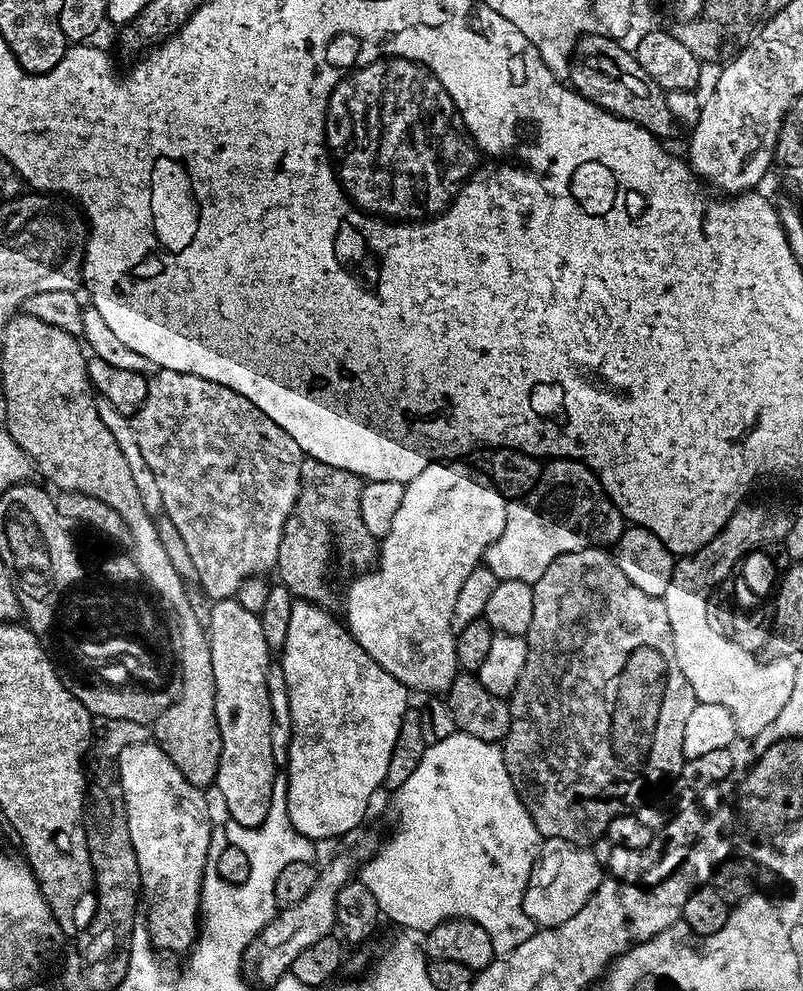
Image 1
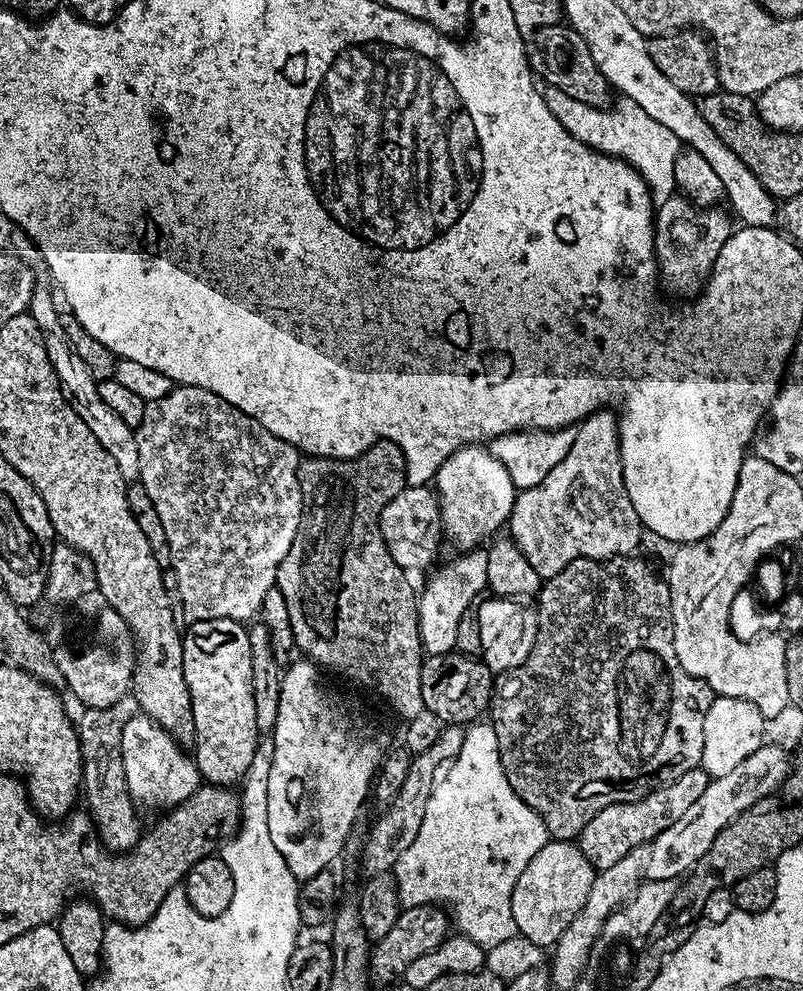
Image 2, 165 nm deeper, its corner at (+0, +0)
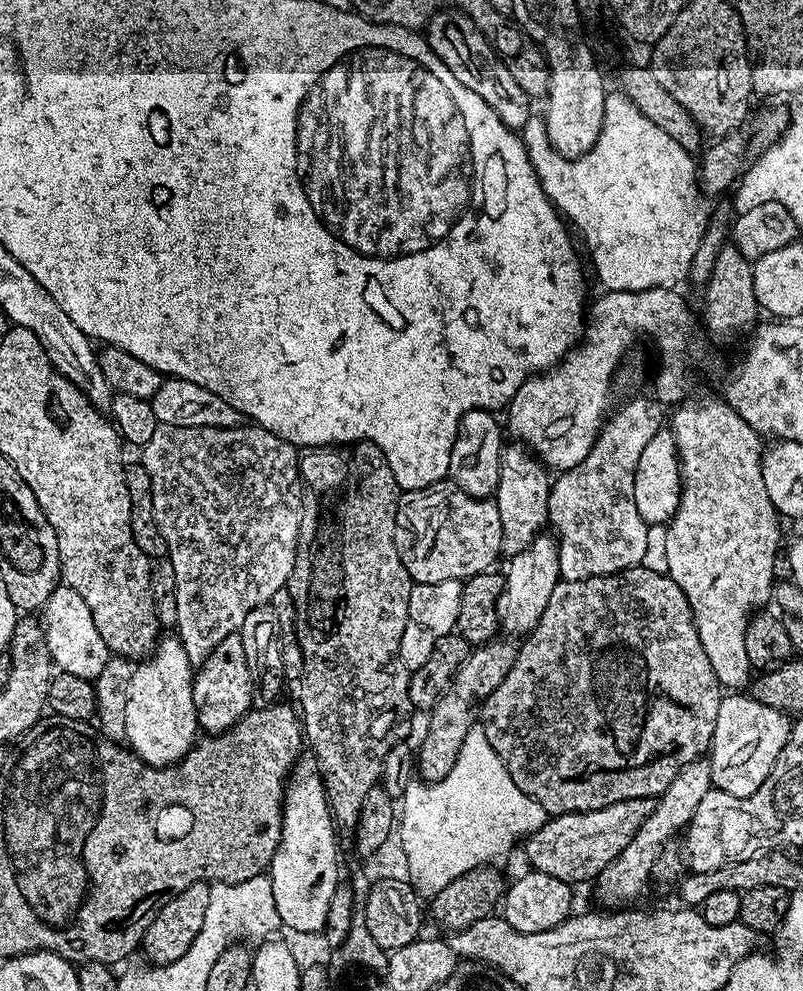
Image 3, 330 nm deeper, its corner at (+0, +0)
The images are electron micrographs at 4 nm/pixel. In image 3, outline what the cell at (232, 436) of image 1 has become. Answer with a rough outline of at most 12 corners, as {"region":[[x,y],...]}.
{"region":[[252,422],[142,445],[198,666],[287,585],[297,445]]}

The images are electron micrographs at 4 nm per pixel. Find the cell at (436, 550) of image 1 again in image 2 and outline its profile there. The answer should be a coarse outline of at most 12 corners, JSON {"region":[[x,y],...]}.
{"region":[[487,447],[436,472],[439,527],[457,549],[507,525],[518,490]]}

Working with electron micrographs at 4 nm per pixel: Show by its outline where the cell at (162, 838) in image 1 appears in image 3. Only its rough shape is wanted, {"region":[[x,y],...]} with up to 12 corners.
{"region":[[172,634],[133,667],[124,740],[145,764],[196,743],[194,666]]}

